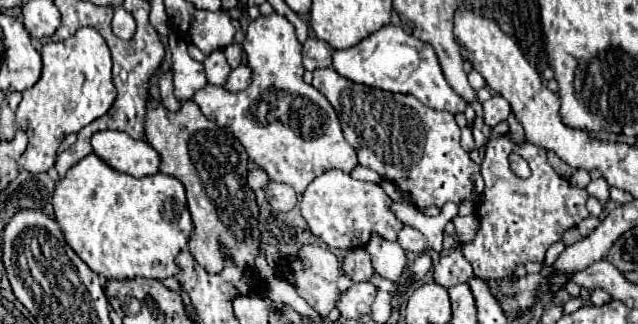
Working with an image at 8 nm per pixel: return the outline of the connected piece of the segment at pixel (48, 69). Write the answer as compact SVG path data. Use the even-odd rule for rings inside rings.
M80 27L70 39L42 47L42 77L26 89L16 111L16 123L28 135L28 149L20 167L30 173L44 173L56 161L56 149L68 133L78 133L94 119L108 113L116 101L112 83L112 59L104 37L92 27Z

